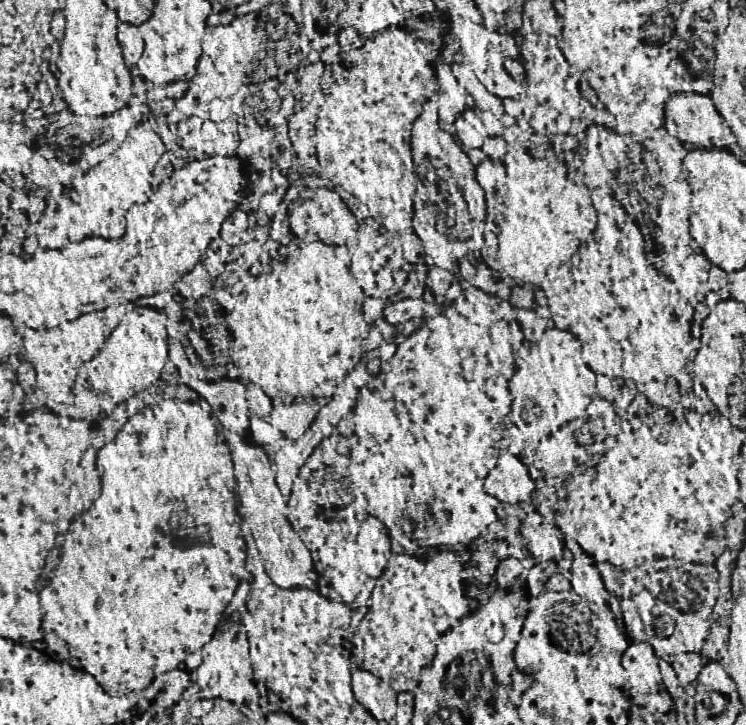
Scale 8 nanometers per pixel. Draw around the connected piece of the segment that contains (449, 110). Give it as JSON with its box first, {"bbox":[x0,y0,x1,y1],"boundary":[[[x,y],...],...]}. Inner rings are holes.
{"bbox":[436,69,464,123],"boundary":[[[450,69],[438,71],[438,85],[440,85],[440,89],[436,95],[436,103],[438,103],[440,119],[446,123],[452,123],[464,103],[462,87],[458,85],[458,81],[454,79]]]}

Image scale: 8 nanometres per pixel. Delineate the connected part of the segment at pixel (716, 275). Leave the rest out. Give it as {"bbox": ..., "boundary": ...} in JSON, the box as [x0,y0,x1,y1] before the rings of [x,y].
{"bbox":[710,267,728,293],"boundary":[[[712,267],[712,269],[710,269],[710,289],[718,293],[720,289],[726,287],[726,283],[728,283],[728,275],[726,275],[724,271]]]}

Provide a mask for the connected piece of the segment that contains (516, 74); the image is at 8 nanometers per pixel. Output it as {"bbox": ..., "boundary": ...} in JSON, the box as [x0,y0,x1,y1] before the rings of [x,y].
{"bbox":[502,57,524,83],"boundary":[[[502,57],[502,63],[504,63],[504,69],[510,73],[510,77],[512,77],[516,83],[520,83],[520,81],[524,79],[524,69],[522,69],[522,65],[520,65],[516,59],[506,59],[506,57]]]}

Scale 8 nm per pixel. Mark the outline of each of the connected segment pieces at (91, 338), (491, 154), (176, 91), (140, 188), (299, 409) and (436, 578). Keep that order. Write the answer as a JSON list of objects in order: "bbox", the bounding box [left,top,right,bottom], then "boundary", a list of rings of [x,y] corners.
[{"bbox":[16,305,122,405],"boundary":[[[108,305],[108,309],[84,313],[74,321],[68,321],[56,329],[46,331],[32,331],[26,327],[18,329],[20,345],[16,349],[16,355],[20,361],[32,365],[36,369],[36,387],[40,387],[47,399],[64,405],[74,405],[74,377],[80,365],[90,361],[102,343],[108,339],[110,331],[116,327],[116,323],[122,317],[122,309],[118,305]]]},{"bbox":[480,135,508,161],"boundary":[[[494,135],[494,137],[484,139],[484,143],[480,145],[480,151],[492,161],[500,161],[508,153],[508,145],[504,143],[504,139],[500,135]]]},{"bbox":[162,81,188,99],"boundary":[[[176,81],[176,85],[166,85],[166,87],[162,87],[162,95],[176,99],[176,97],[182,97],[182,95],[184,95],[186,87],[188,87],[186,81]]]},{"bbox":[36,119,166,249],"boundary":[[[144,119],[136,127],[128,131],[126,141],[122,147],[110,155],[100,165],[92,167],[84,177],[76,179],[72,183],[72,189],[68,191],[70,199],[64,199],[52,221],[38,223],[36,233],[42,247],[54,249],[52,245],[52,227],[60,233],[60,239],[78,239],[84,235],[96,235],[96,237],[120,237],[124,233],[124,213],[146,199],[150,189],[150,177],[152,169],[156,167],[156,161],[166,153],[164,143],[152,129],[150,121]]]},{"bbox":[268,401,318,441],"boundary":[[[296,401],[290,405],[280,403],[274,407],[272,415],[268,417],[268,423],[280,433],[284,433],[286,439],[296,441],[306,429],[310,429],[316,419],[316,413],[318,411],[306,401]]]},{"bbox":[358,551,468,693],"boundary":[[[406,551],[396,555],[378,579],[358,631],[364,641],[364,669],[388,681],[398,693],[414,691],[420,685],[420,673],[432,663],[436,637],[464,613],[468,613],[468,607],[460,585],[460,563],[454,553],[436,551],[430,557],[422,557]]]}]

